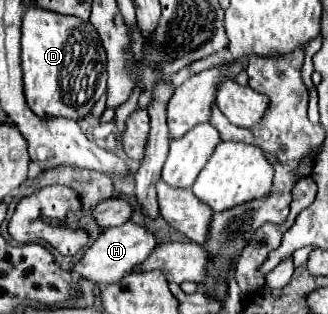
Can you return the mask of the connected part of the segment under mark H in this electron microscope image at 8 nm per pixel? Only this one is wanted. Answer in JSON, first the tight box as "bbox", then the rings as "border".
{"bbox":[71,221,155,285],"border":[[[127,221],[119,227],[105,229],[97,237],[97,241],[85,251],[81,261],[75,263],[71,273],[75,273],[81,279],[89,279],[97,285],[111,285],[111,283],[117,283],[121,277],[125,277],[127,273],[131,273],[133,265],[139,265],[141,261],[145,261],[145,257],[149,257],[149,253],[153,249],[155,249],[155,235],[149,233],[141,225],[135,225],[135,223]]]}

